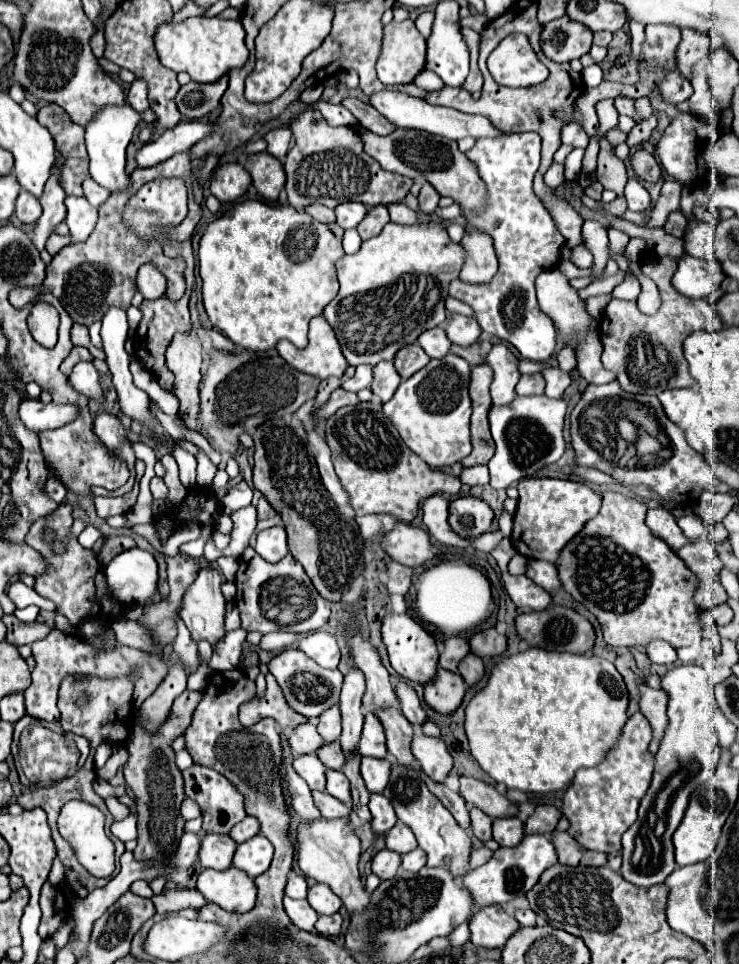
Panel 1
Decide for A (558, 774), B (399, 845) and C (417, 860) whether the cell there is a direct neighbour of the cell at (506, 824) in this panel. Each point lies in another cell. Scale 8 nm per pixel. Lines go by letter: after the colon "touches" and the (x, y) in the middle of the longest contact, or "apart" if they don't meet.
A: apart
B: apart
C: apart

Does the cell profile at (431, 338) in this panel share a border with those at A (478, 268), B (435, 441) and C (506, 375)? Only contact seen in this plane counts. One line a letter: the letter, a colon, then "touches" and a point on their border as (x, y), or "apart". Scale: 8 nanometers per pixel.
A: apart
B: touches (439, 357)
C: apart

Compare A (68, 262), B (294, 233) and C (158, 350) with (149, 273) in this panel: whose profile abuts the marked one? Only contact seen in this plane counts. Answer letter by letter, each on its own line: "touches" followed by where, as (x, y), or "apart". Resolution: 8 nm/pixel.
A: touches (158, 269)
B: apart
C: touches (154, 299)

